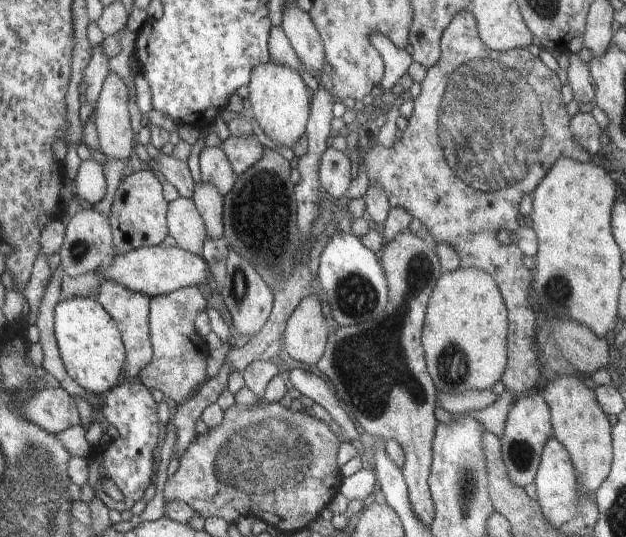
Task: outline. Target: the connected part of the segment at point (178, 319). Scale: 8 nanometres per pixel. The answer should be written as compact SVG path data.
M184 287L179 291L151 298L149 325L153 359L139 373L137 381L147 389L159 389L167 399L182 404L188 396L207 383L207 352L199 348L201 337L195 329L195 319L208 307L203 293L197 287Z

